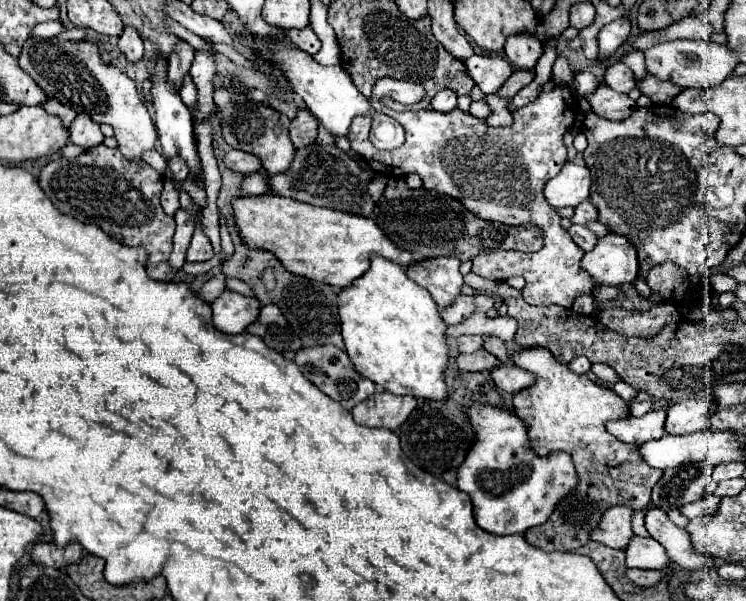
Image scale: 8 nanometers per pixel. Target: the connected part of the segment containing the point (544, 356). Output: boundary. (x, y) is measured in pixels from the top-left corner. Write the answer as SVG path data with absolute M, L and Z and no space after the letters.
M528 348L528 350L516 352L514 354L514 364L536 376L536 384L530 390L514 394L514 412L528 426L530 446L532 446L534 454L538 454L538 456L548 456L552 452L568 452L572 456L576 454L576 458L572 458L572 462L574 462L576 474L578 474L576 490L570 492L568 498L560 500L560 504L556 506L552 516L544 524L530 528L524 534L524 538L530 544L534 544L542 550L568 552L568 550L576 550L576 548L590 542L590 532L600 524L602 514L608 508L612 508L616 504L624 504L624 506L634 506L636 510L646 510L648 504L650 504L650 492L656 486L656 482L660 480L662 470L656 470L656 468L648 466L644 462L644 458L640 456L638 446L624 444L624 442L612 438L612 434L608 434L608 430L606 430L606 422L622 420L622 418L630 416L628 402L618 398L610 388L598 386L592 380L588 380L586 376L574 374L572 370L568 370L568 366L556 362L552 358L552 354L544 348Z

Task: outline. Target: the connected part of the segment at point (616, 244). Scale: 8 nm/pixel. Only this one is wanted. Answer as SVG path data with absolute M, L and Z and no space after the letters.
M612 232L600 238L592 252L584 254L582 268L592 276L596 288L632 284L640 270L636 250L624 236Z

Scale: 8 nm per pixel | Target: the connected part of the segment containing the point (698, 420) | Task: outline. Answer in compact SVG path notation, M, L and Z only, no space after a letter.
M682 400L668 408L666 432L668 434L688 434L704 430L710 424L710 416L716 410L714 400Z

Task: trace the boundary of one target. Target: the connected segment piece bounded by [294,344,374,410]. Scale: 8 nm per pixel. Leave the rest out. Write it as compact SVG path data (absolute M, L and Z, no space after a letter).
M332 344L326 346L310 346L310 348L300 348L296 352L294 362L298 364L298 368L302 370L302 374L314 384L318 386L324 394L328 394L332 400L340 402L346 410L352 410L358 402L364 402L366 398L370 398L374 394L374 382L360 376L354 368L354 364L350 362L348 354Z

